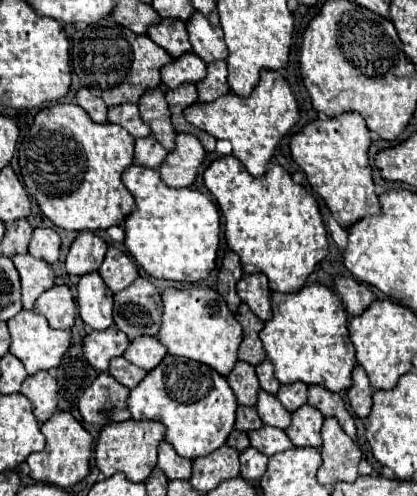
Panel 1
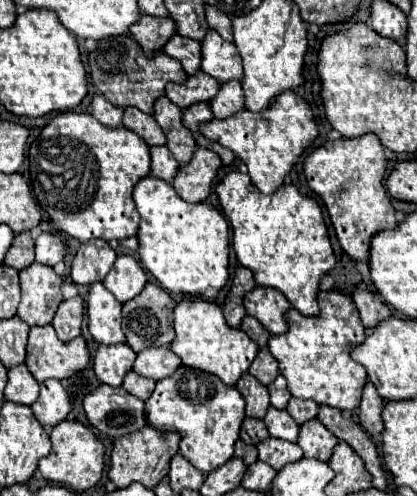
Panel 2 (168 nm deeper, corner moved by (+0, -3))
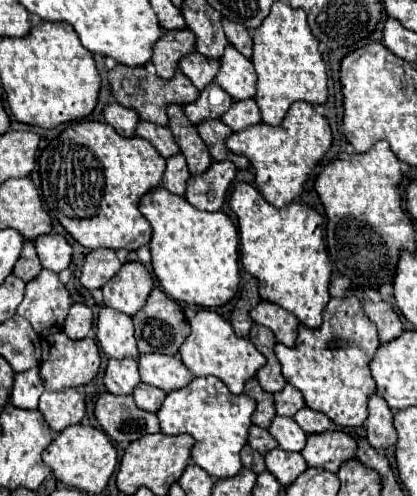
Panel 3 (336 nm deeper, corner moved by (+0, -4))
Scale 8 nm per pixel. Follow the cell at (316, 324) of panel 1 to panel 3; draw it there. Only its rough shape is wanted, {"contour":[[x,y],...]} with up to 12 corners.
{"contour":[[354,296],[276,344],[288,384],[340,428],[376,392],[378,330]]}

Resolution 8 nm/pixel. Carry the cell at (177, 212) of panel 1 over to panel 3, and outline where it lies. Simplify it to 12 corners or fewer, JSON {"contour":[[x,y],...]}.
{"contour":[[162,186],[142,196],[152,268],[176,302],[224,306],[238,230]]}

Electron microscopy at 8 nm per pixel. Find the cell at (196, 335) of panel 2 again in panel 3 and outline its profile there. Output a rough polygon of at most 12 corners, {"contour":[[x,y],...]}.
{"contour":[[212,310],[188,320],[180,348],[194,376],[216,376],[232,394],[266,358]]}

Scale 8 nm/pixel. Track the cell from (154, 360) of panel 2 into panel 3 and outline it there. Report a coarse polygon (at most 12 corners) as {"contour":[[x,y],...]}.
{"contour":[[142,354],[142,382],[164,392],[194,374],[178,356]]}

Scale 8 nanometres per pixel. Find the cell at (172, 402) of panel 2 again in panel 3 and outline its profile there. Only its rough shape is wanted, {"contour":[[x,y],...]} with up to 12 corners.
{"contour":[[194,378],[158,410],[212,478],[242,470],[256,402]]}

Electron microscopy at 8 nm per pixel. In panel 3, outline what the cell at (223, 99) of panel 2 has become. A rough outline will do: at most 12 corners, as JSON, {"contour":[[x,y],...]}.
{"contour":[[252,98],[234,102],[222,116],[234,132],[262,122]]}

